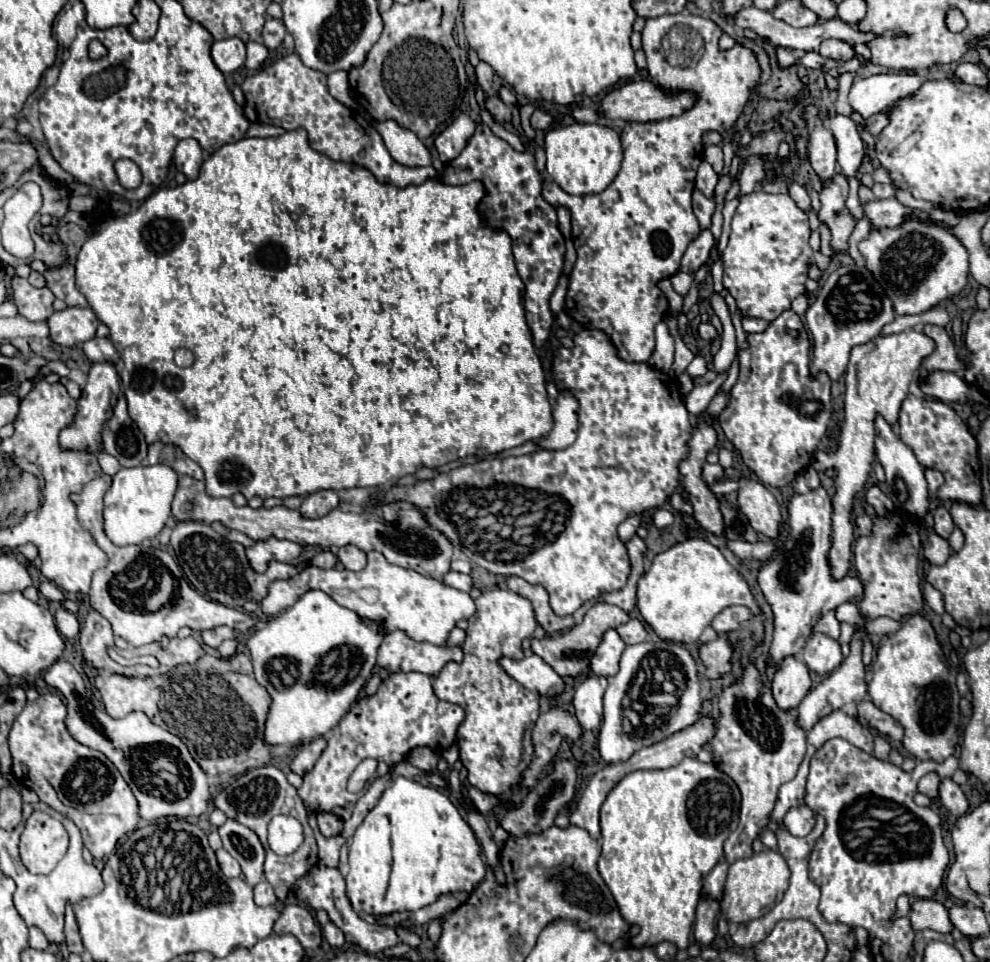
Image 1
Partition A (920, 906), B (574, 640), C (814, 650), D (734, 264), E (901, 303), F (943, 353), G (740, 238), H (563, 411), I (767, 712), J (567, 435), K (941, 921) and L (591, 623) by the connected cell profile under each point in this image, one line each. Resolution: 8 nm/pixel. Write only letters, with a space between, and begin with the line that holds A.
A K
B L
C
D G
E
F
H J
I

